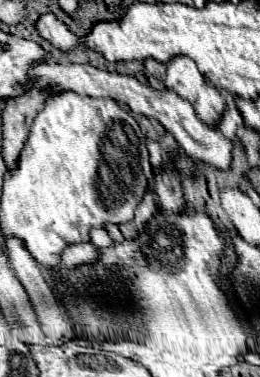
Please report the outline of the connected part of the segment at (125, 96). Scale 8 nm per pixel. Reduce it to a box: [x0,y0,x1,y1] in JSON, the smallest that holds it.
[28,63,232,169]

